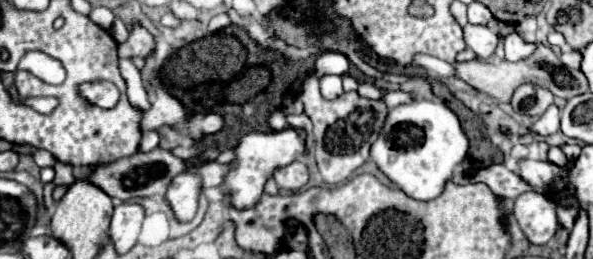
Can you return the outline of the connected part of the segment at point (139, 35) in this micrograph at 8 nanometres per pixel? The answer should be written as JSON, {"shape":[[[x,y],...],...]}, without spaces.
{"shape":[[[135,27],[125,43],[119,43],[119,57],[121,55],[137,55],[137,57],[147,57],[155,49],[153,37],[149,35],[147,29]]]}

